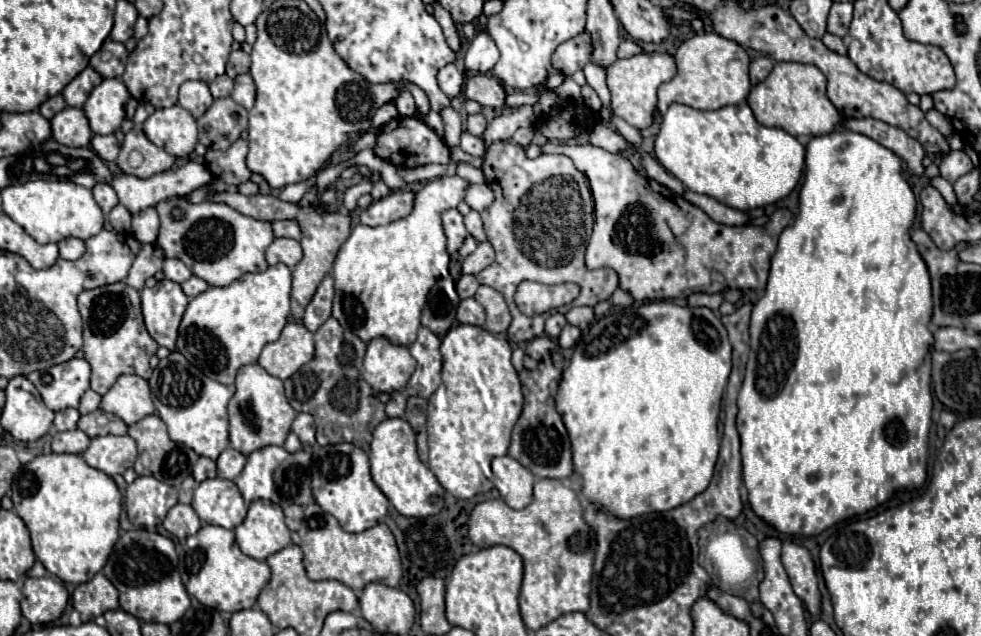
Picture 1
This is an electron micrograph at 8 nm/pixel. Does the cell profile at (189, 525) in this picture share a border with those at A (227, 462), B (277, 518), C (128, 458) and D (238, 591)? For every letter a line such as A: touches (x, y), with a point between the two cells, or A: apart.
A: apart
B: apart
C: apart
D: touches (193, 534)

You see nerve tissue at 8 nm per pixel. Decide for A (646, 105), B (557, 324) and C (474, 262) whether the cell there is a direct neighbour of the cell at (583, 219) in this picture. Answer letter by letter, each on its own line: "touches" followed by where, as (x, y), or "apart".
A: apart
B: touches (544, 324)
C: touches (493, 260)

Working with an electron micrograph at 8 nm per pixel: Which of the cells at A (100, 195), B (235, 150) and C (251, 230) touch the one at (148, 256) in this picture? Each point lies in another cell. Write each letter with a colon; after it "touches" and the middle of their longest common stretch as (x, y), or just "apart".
A: apart
B: apart
C: touches (160, 248)

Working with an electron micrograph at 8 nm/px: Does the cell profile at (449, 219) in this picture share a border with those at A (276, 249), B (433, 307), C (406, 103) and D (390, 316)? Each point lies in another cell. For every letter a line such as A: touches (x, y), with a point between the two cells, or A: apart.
A: apart
B: apart
C: apart
D: touches (443, 228)

